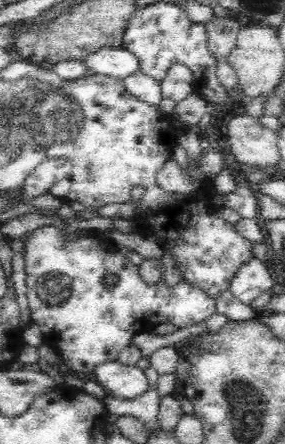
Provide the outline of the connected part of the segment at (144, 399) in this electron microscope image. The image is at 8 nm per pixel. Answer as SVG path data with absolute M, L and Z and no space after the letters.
M148 387L145 393L135 397L135 399L113 398L106 395L102 398L102 402L108 413L121 416L135 416L149 428L161 426L158 423L159 401L161 394L157 392L157 388Z

